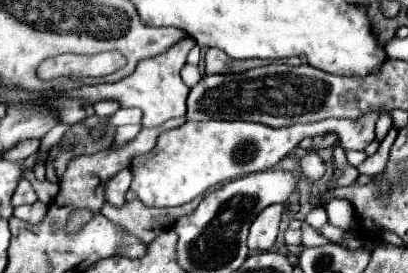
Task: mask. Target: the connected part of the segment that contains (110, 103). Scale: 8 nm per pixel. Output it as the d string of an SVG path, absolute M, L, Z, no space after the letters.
M101 100L101 102L93 104L93 108L95 108L97 116L109 116L109 114L119 110L119 104L115 100Z

